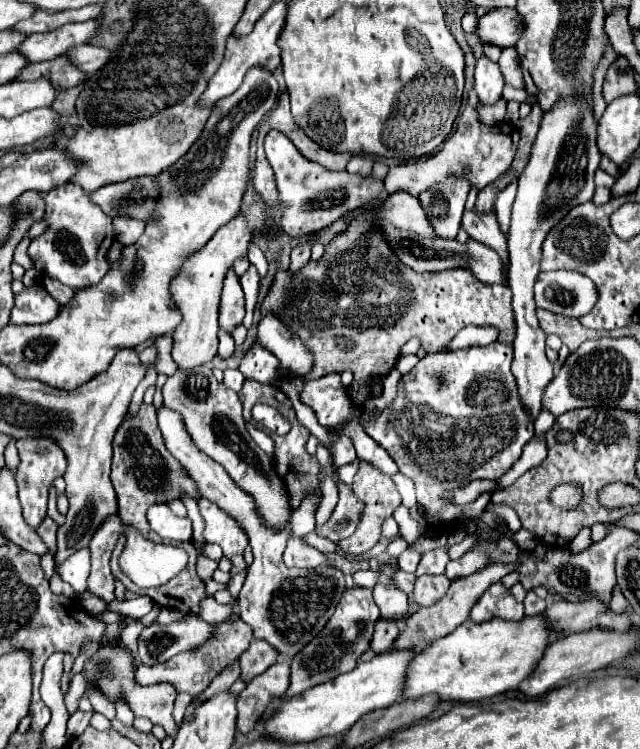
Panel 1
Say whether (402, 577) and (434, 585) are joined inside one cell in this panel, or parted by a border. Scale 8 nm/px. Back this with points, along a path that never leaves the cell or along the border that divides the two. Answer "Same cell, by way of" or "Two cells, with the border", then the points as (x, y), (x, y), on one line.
Two cells, with the border (411, 596), (411, 593), (414, 591), (414, 584), (417, 580), (417, 577)

